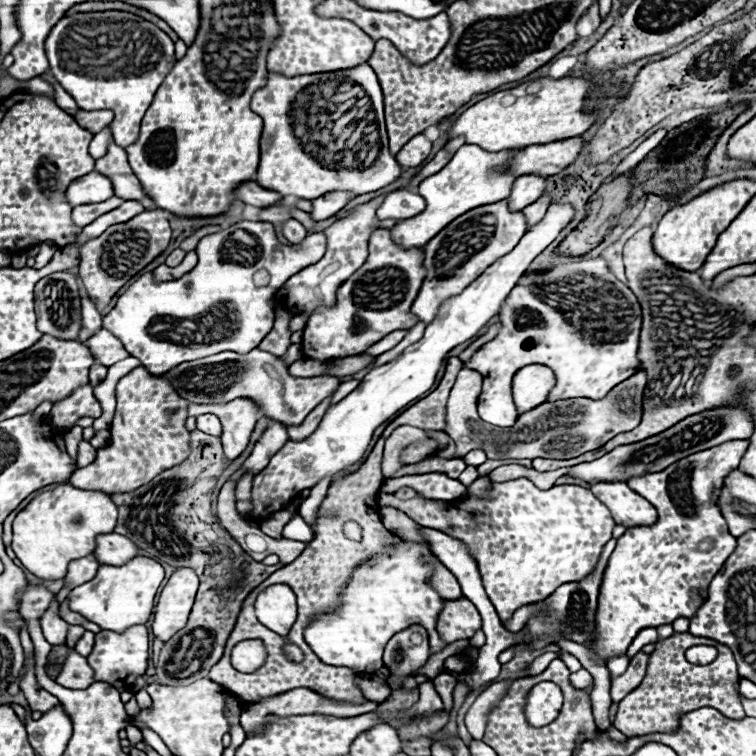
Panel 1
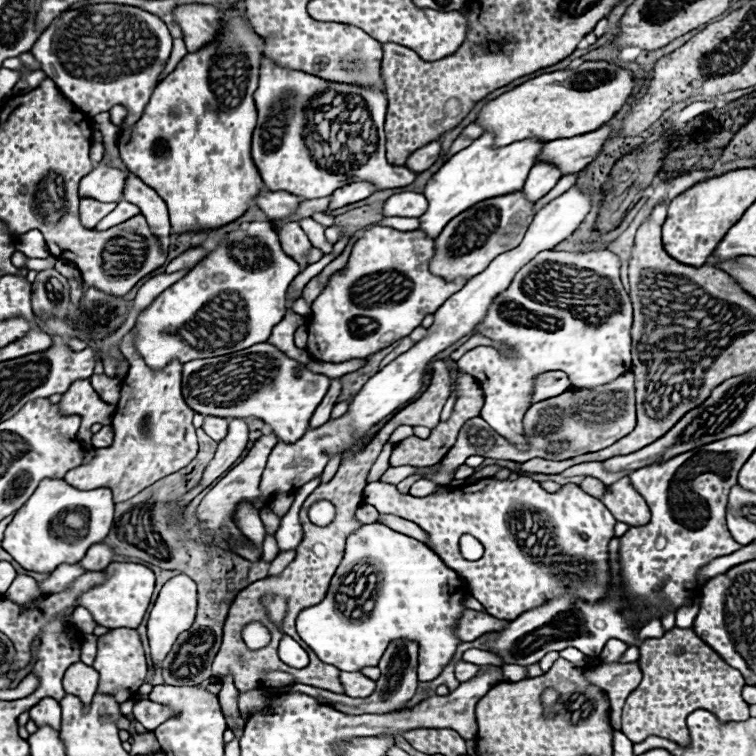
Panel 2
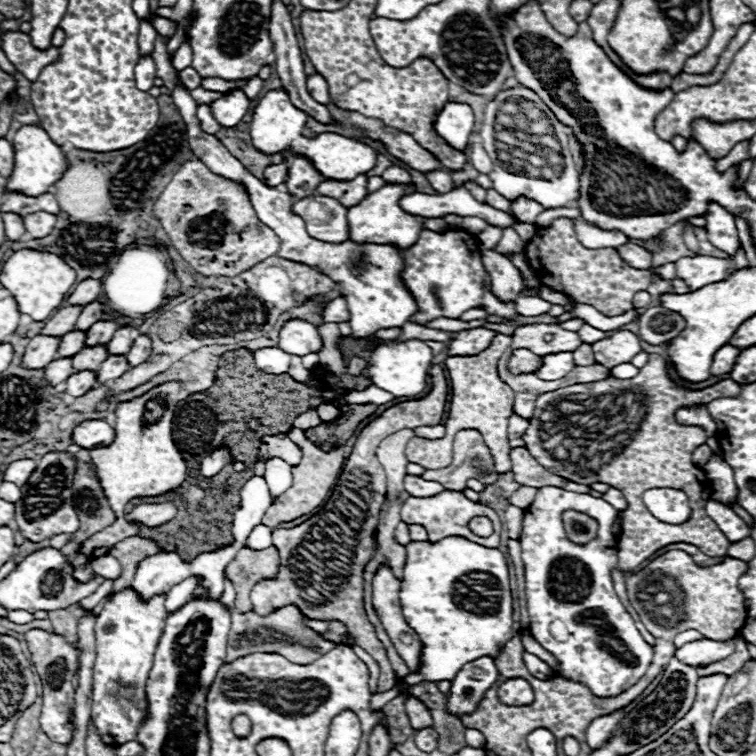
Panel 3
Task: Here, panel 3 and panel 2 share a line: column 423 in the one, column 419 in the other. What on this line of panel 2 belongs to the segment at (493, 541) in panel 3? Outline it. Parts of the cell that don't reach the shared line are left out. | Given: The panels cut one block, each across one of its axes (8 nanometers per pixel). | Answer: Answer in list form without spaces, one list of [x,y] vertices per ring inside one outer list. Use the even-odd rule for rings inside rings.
[[[528,476],[516,480],[484,478],[464,488],[452,488],[448,492],[438,490],[432,496],[416,498],[400,494],[394,484],[370,482],[364,490],[364,502],[376,506],[380,514],[394,514],[404,520],[414,520],[430,534],[428,546],[470,584],[474,598],[486,608],[488,614],[502,620],[516,620],[526,608],[536,608],[556,596],[564,588],[574,588],[584,600],[600,600],[610,586],[608,568],[608,542],[614,538],[614,516],[594,496],[586,494],[578,484],[564,484],[558,492],[546,492],[538,482]],[[472,534],[484,544],[484,556],[480,560],[464,560],[460,554],[460,536]]]

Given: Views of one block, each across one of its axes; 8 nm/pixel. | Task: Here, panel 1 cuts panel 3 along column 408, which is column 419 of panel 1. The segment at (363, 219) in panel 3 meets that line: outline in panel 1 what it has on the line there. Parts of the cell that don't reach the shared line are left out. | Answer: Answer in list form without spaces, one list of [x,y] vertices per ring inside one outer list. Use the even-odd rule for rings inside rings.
[[[464,144],[440,172],[436,172],[420,182],[418,192],[426,200],[426,210],[420,212],[418,216],[398,222],[392,228],[394,242],[398,242],[404,248],[412,248],[412,246],[420,248],[420,246],[428,244],[446,224],[450,224],[454,218],[462,216],[464,212],[468,212],[476,206],[482,206],[482,204],[492,204],[492,202],[508,198],[510,188],[516,180],[516,176],[508,170],[508,164],[512,160],[510,156],[518,150],[520,148],[486,152],[474,144]]]

